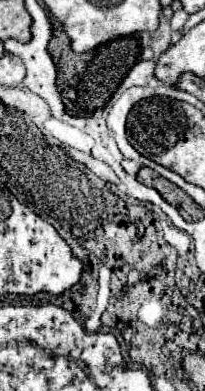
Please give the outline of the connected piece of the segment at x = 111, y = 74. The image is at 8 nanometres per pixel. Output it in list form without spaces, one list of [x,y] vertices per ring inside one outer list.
[[[49,16],[49,20],[53,24],[53,38],[47,50],[57,66],[57,90],[65,108],[73,108],[77,104],[107,104],[121,80],[125,78],[125,72],[129,72],[139,60],[139,40],[135,36],[125,36],[111,40],[91,52],[75,54],[69,46],[69,38],[61,28],[61,22],[53,16]]]

